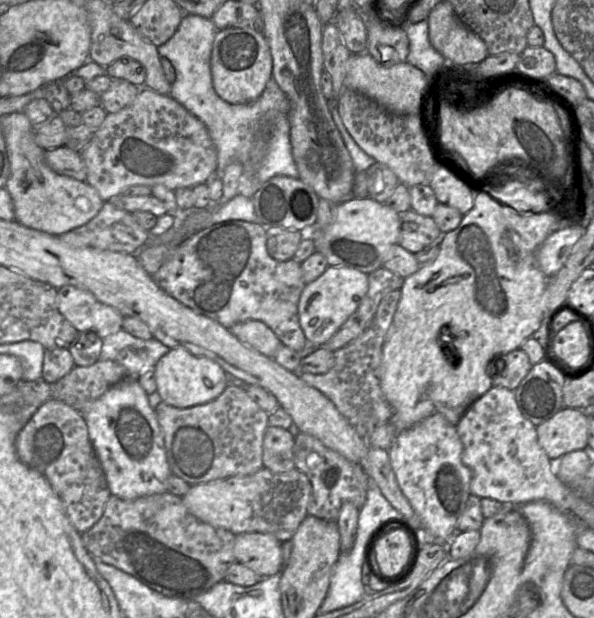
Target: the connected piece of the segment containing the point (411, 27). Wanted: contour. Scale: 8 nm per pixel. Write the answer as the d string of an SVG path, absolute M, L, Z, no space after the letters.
M428 20L409 23L405 31L409 39L406 61L423 71L428 78L436 78L447 61L430 43Z

